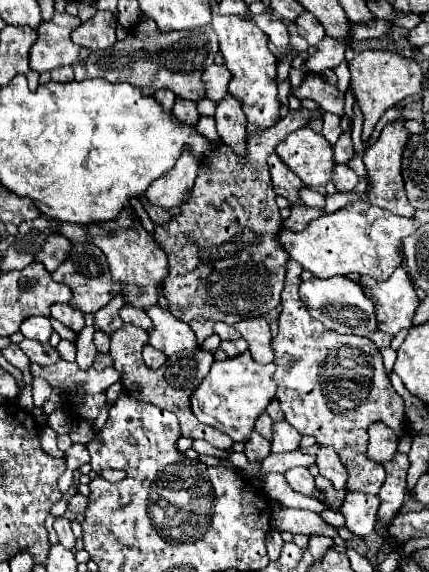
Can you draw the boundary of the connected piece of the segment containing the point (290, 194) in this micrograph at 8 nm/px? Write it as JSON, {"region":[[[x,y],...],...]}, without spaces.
{"region":[[[273,153],[267,159],[267,163],[269,163],[269,171],[271,171],[271,179],[273,179],[275,193],[277,195],[283,195],[293,205],[303,205],[303,201],[299,199],[299,191],[305,187],[303,181],[279,159],[279,155]]]}

